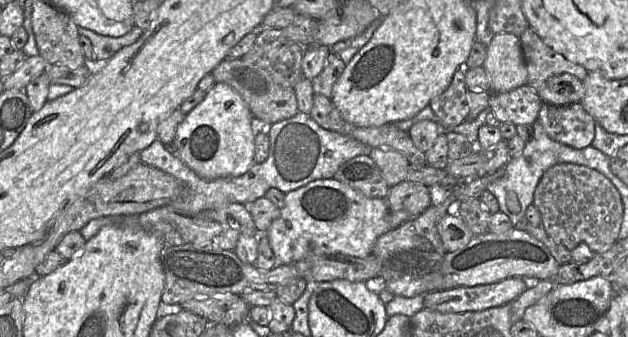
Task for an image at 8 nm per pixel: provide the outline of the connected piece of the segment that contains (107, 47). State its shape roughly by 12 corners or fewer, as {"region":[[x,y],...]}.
{"region":[[134,26],[111,37],[78,27],[90,40],[96,60],[110,60],[136,42],[144,30]]}

